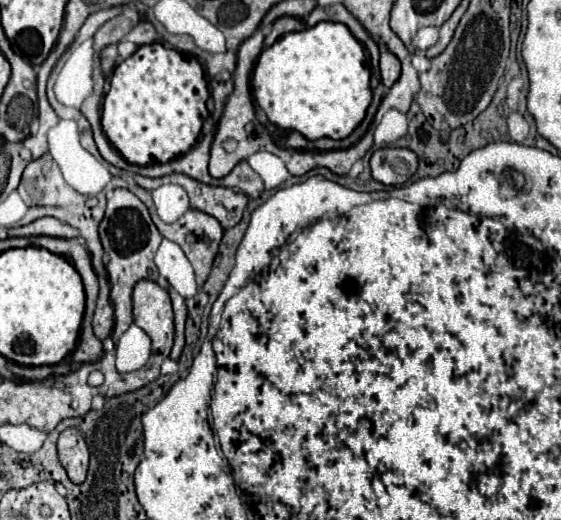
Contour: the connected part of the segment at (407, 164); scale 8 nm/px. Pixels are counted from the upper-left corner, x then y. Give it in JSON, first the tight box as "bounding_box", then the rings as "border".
{"bounding_box":[370,147,418,185],"border":[[[382,147],[370,159],[372,177],[384,185],[406,183],[418,167],[416,153],[406,147]]]}

